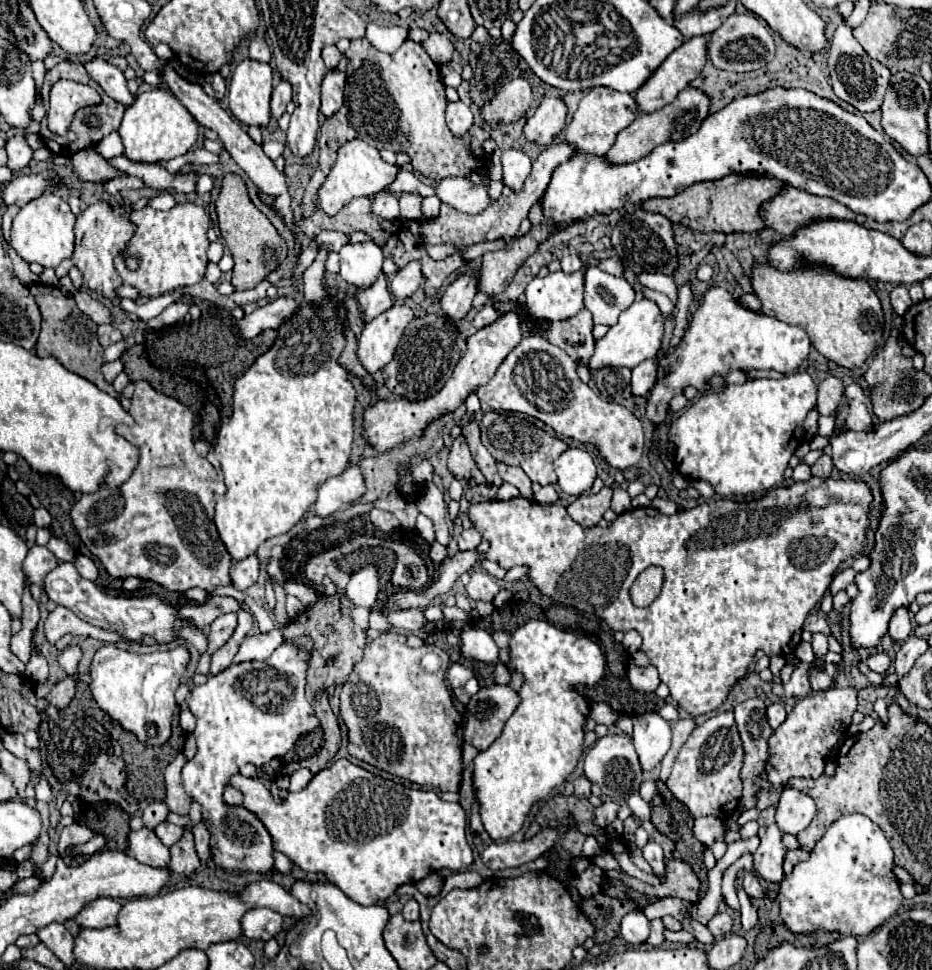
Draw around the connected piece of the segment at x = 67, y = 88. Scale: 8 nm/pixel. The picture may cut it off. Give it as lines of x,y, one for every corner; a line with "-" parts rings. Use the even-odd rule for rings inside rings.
58,80
50,92
50,110
48,110
48,128
54,134
66,134
70,130
74,112
100,104
100,94
80,82

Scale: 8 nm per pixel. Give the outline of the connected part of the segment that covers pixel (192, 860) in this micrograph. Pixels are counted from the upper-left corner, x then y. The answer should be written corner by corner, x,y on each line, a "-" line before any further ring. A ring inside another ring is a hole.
184,826
184,836
174,846
170,846
170,870
190,876
198,866
200,866
200,858
194,850
192,828

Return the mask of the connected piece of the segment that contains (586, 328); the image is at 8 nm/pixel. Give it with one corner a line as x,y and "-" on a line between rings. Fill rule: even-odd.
582,308
576,316
552,322
546,330
546,338
560,346
568,356
574,360
582,360
588,364
590,352
594,352
594,338
592,338
592,314

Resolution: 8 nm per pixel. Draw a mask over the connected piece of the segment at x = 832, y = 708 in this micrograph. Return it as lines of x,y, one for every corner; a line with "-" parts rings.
824,690
804,696
786,722
774,730
770,738
770,758
768,758
768,782
774,788
784,788
790,778
818,778
824,772
830,750
838,744
842,734
850,726
850,718
856,710
856,690

